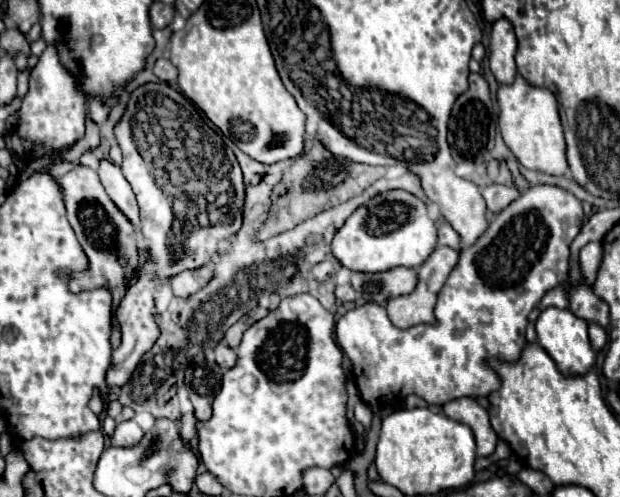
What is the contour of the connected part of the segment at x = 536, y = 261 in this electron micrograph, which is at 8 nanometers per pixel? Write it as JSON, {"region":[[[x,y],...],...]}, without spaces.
{"region":[[[541,184],[529,188],[513,204],[509,204],[489,224],[487,232],[469,248],[461,250],[457,266],[451,270],[445,286],[439,292],[435,306],[435,324],[419,324],[399,330],[391,324],[383,306],[367,302],[349,310],[339,318],[337,344],[353,362],[353,372],[361,398],[373,408],[403,400],[409,394],[421,396],[429,404],[445,404],[463,396],[489,396],[499,388],[499,376],[485,364],[487,358],[517,360],[525,346],[525,328],[529,312],[539,304],[541,296],[567,280],[569,272],[569,244],[577,236],[577,220],[583,224],[581,202],[559,186]]]}

